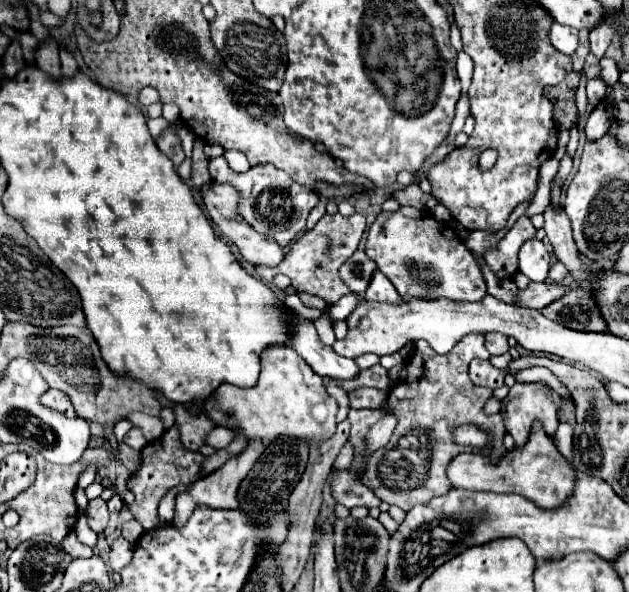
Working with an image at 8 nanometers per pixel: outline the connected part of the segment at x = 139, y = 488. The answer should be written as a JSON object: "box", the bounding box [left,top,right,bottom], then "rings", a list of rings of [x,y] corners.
{"box":[129,426,205,530],"rings":[[[173,426],[171,430],[163,432],[161,438],[149,442],[143,452],[143,462],[141,468],[135,472],[135,476],[131,476],[129,480],[129,490],[135,494],[135,502],[131,504],[131,512],[135,516],[135,520],[141,522],[141,526],[145,530],[153,530],[159,526],[159,518],[157,518],[157,506],[159,500],[165,496],[165,492],[177,484],[187,484],[187,482],[195,482],[199,476],[199,468],[201,462],[205,460],[199,452],[185,452],[185,448],[179,442],[179,432],[177,426]]]}

